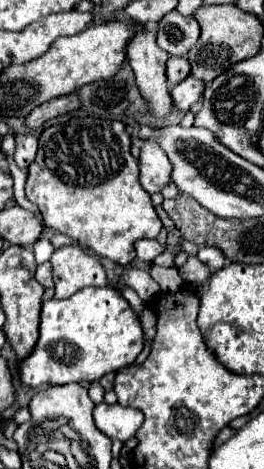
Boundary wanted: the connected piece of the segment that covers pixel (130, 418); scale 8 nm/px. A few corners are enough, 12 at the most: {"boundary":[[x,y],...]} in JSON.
{"boundary":[[99,403],[97,427],[121,443],[135,437],[145,415],[125,405]]}

